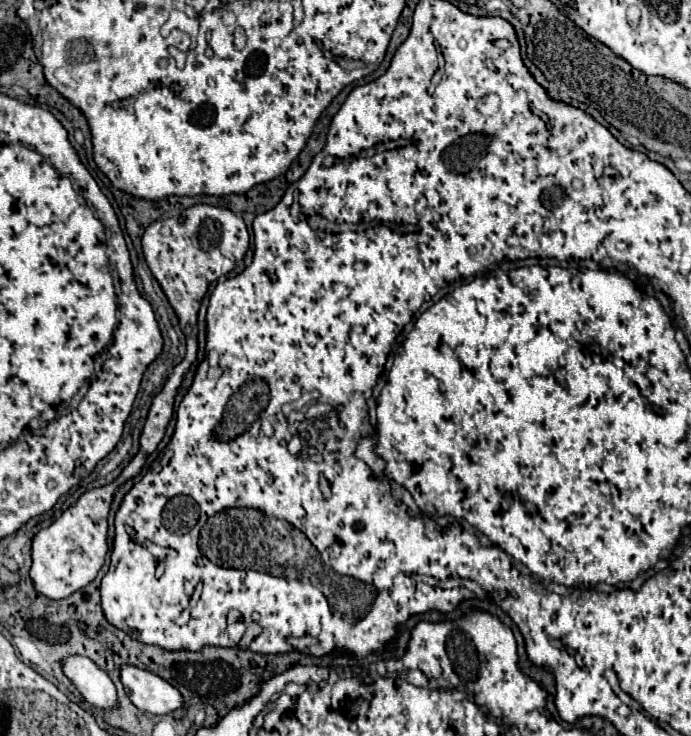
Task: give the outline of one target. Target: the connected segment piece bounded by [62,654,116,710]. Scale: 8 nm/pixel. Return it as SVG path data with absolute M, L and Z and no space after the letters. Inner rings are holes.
M66 656L62 660L62 670L66 678L78 688L84 700L96 708L108 710L116 704L116 688L108 674L100 670L86 656Z

